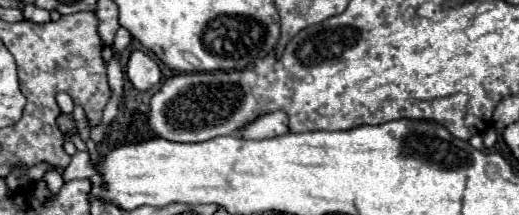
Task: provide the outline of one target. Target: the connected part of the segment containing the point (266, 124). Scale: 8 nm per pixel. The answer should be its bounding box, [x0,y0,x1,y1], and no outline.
[241,111,287,139]

